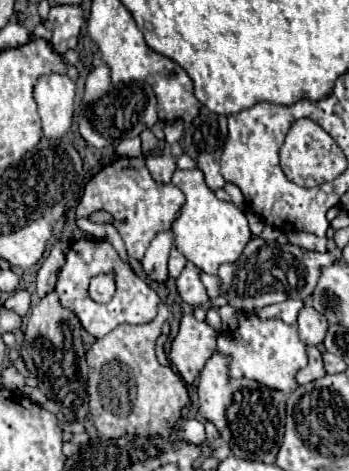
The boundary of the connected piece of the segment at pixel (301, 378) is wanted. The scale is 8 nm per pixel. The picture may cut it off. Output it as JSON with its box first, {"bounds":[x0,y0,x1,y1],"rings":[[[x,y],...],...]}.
{"bounds":[295,346,325,384],"rings":[[[315,346],[307,348],[307,356],[309,356],[309,364],[297,372],[295,380],[297,384],[309,384],[313,380],[319,380],[325,376],[325,368],[323,368],[323,360],[321,360],[321,352]]]}

